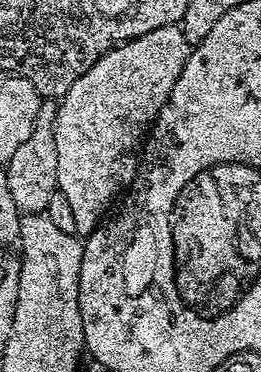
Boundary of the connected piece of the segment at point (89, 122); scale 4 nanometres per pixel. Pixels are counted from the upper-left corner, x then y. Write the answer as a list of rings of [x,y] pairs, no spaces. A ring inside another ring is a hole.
[[[170,24],[163,28],[155,28],[155,32],[147,32],[102,54],[101,59],[87,72],[83,72],[83,76],[79,76],[79,80],[75,80],[75,84],[71,84],[64,98],[60,99],[57,123],[53,125],[55,153],[59,156],[57,189],[60,194],[67,196],[67,205],[75,215],[78,235],[88,236],[93,230],[98,229],[117,194],[132,187],[133,179],[139,171],[139,154],[133,149],[136,146],[138,149],[143,135],[150,129],[163,104],[167,104],[171,88],[175,88],[175,80],[179,80],[187,64],[190,49],[187,36],[183,36],[180,25]]]

